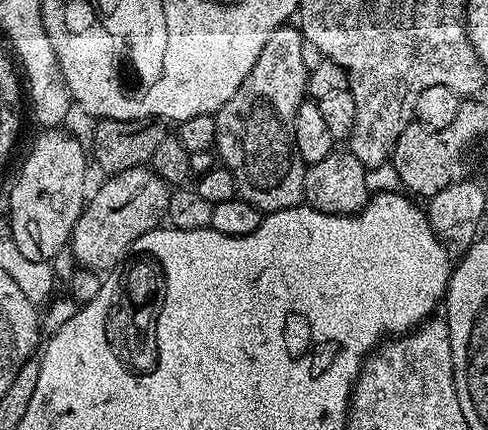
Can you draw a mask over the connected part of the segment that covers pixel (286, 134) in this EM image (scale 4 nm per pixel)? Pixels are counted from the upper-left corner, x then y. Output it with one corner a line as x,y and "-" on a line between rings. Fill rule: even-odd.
285,25
277,27
272,32
272,36
266,41
266,45
262,49
262,53
258,53
258,61
254,61
254,69
250,69
250,73
246,73
246,77
242,81
242,85
238,85
238,93
234,93
234,97
230,97
230,101
226,101
226,105
221,111
217,111
214,118
216,121
216,145
215,152
219,162
228,168
229,173
236,178
236,193
239,198
247,201
250,205
254,205
261,213
269,211
281,211
282,209
290,209
298,207
304,203
304,168
305,164
302,157
296,151
296,139
292,135
294,133
294,121
296,114
300,108
300,104
305,102
306,92
308,89
308,69
305,62
302,61
302,45
304,37
300,34
300,28
296,25

